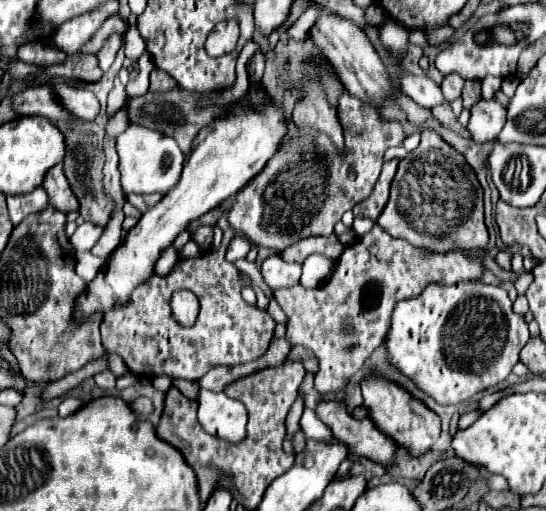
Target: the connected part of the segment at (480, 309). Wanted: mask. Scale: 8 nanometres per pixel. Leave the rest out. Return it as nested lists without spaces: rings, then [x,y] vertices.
[[[460,280],[452,286],[430,284],[416,298],[400,300],[392,310],[390,328],[386,334],[388,362],[392,368],[412,378],[412,382],[438,404],[460,404],[474,394],[492,388],[508,378],[514,364],[520,360],[520,350],[528,342],[530,332],[524,316],[512,310],[512,302],[500,286],[490,286],[480,280]]]

